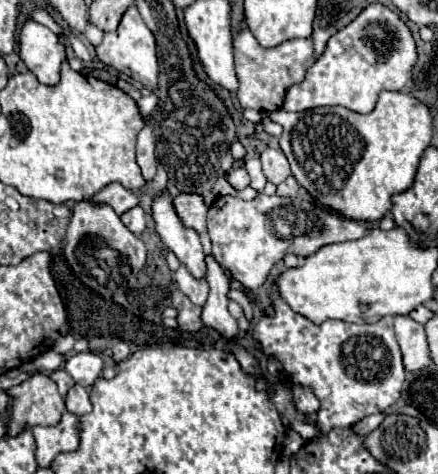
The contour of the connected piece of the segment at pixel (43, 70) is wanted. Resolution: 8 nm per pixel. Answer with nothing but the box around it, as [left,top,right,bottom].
[19,18,65,84]

